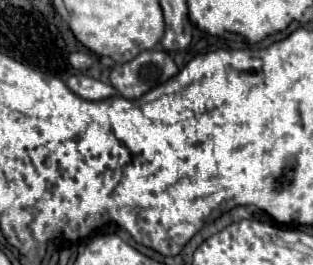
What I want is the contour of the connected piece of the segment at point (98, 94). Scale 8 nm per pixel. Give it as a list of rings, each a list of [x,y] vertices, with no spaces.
[[[73,75],[73,77],[69,77],[67,87],[75,95],[79,95],[79,97],[83,97],[87,101],[101,101],[101,99],[113,97],[117,93],[111,85],[107,85],[107,83],[99,81],[99,79],[87,77],[87,75]]]

